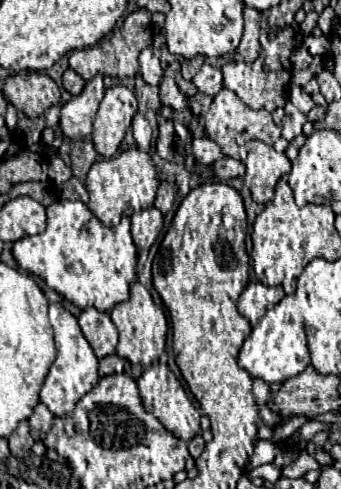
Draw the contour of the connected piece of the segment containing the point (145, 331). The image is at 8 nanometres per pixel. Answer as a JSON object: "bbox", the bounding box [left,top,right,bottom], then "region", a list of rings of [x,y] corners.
{"bbox":[110,281,168,367],"region":[[[132,281],[130,285],[130,299],[124,303],[118,303],[110,311],[112,323],[118,329],[120,341],[116,345],[116,355],[122,359],[128,359],[130,363],[138,363],[142,367],[150,367],[162,353],[166,345],[166,333],[168,333],[168,321],[160,307],[154,305],[148,289],[140,285],[138,281]]]}

